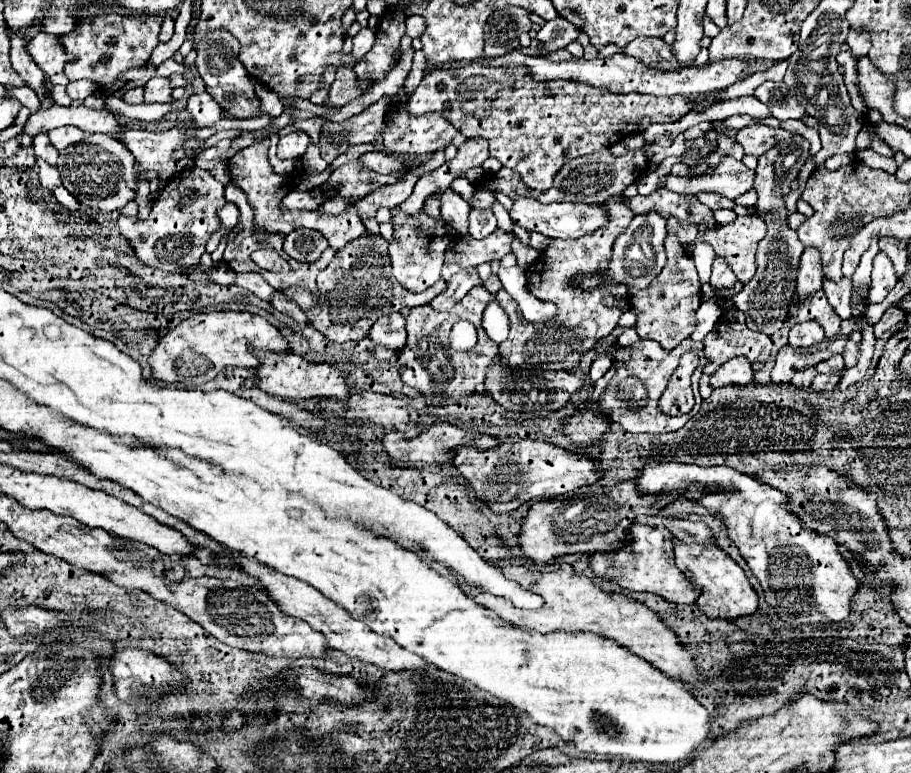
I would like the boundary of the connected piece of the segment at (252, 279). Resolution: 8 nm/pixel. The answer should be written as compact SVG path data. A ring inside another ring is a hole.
M237 273L233 285L249 289L251 293L255 293L265 301L269 301L269 297L273 295L273 287L269 287L269 283L261 277L261 273Z

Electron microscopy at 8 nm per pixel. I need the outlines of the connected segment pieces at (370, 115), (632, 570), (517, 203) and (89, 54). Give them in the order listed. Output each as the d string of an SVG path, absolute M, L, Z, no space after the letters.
M383 97L373 107L359 113L357 119L351 117L341 123L327 121L323 125L321 137L319 137L319 147L321 147L323 159L331 163L335 157L343 155L349 149L349 145L375 141L383 129L381 123L383 123L383 115L385 115L387 107L389 107L389 99Z
M635 523L631 527L631 543L625 543L621 549L611 553L595 553L589 561L591 571L597 577L605 577L621 585L629 591L649 591L659 597L663 597L669 603L695 603L701 589L697 589L675 565L673 557L673 533L659 525L659 527L647 527Z
M519 197L513 201L509 211L513 223L521 225L525 231L537 231L545 237L559 237L559 239L577 239L585 233L593 233L593 229L605 223L605 205L577 205L577 203L549 203L543 205L531 197Z
M99 15L99 17L81 19L69 35L61 37L61 43L65 45L65 53L69 57L63 73L67 75L69 81L95 79L101 89L111 87L123 71L131 67L141 67L149 61L153 49L159 45L157 35L159 35L161 23L163 23L163 17L157 17L157 15L137 15L137 17Z

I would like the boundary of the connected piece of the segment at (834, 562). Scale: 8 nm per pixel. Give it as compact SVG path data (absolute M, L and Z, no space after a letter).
M649 461L641 477L635 479L641 493L661 493L663 489L683 493L691 483L721 487L719 493L709 493L697 503L723 517L729 529L729 539L737 545L753 575L759 579L765 601L781 621L799 627L847 619L851 597L859 589L859 581L849 571L849 565L839 553L839 545L831 537L809 533L809 529L803 529L801 521L785 509L785 495L779 489L729 467L655 461Z

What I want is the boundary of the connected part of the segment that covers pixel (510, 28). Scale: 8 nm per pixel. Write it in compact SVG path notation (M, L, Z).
M503 7L489 15L485 23L485 47L491 51L491 57L501 57L517 49L519 35L529 33L531 25L529 11L521 7Z

